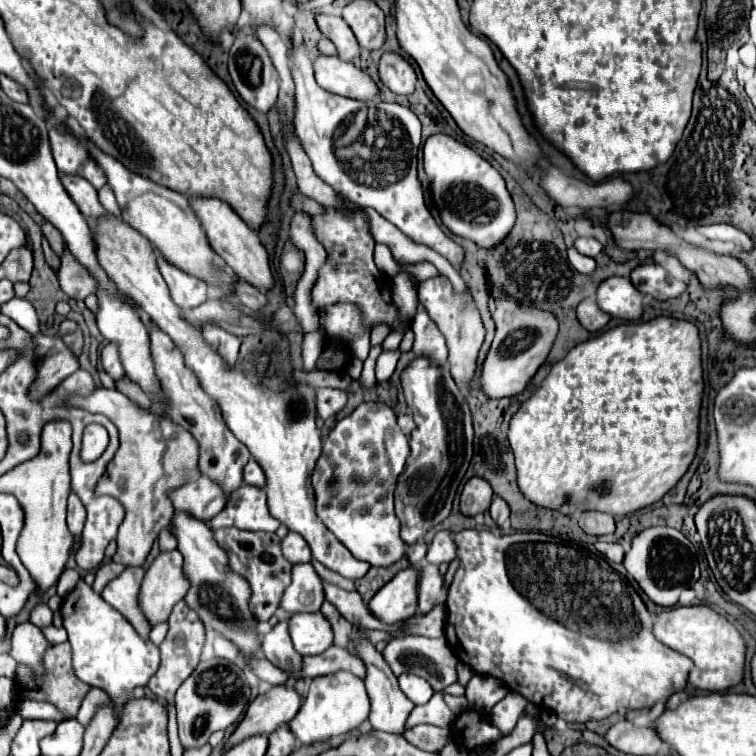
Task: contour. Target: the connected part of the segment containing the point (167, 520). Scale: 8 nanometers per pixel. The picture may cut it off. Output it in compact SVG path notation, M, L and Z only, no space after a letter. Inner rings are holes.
M97 385L87 397L77 393L69 395L67 403L89 413L107 415L119 429L121 447L109 463L107 473L97 483L97 493L111 495L125 507L125 519L119 527L117 553L113 555L113 561L121 565L143 567L159 531L171 525L173 505L167 497L167 491L185 485L199 473L197 441L183 427L153 415L153 411L139 409L123 393L109 391L101 385Z

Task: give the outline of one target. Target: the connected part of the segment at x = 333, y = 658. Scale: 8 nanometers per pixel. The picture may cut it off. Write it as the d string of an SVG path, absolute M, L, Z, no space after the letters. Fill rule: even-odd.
M329 647L325 653L319 653L313 657L303 657L303 667L301 667L303 679L313 679L319 675L337 673L337 671L351 671L362 680L366 676L363 661L358 657L351 657L347 649Z

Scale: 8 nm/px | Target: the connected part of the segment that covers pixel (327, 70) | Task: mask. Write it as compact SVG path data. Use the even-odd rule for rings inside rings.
M319 55L315 59L315 79L319 87L335 95L363 101L377 97L377 85L369 79L369 75L357 69L353 63L341 61L339 57Z

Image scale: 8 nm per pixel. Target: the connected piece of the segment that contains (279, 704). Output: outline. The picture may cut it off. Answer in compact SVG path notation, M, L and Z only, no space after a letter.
M275 685L265 693L259 693L249 705L243 721L227 741L227 749L251 735L273 733L279 725L289 723L297 709L301 709L303 697L289 685Z

